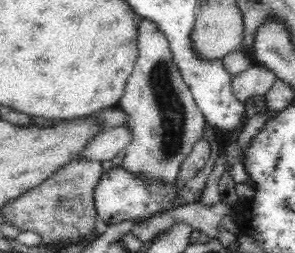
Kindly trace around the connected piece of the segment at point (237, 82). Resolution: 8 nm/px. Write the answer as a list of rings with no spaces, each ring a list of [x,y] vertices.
[[[253,64],[231,78],[231,89],[233,95],[243,103],[253,96],[265,95],[272,88],[275,79],[271,70],[260,64]]]

